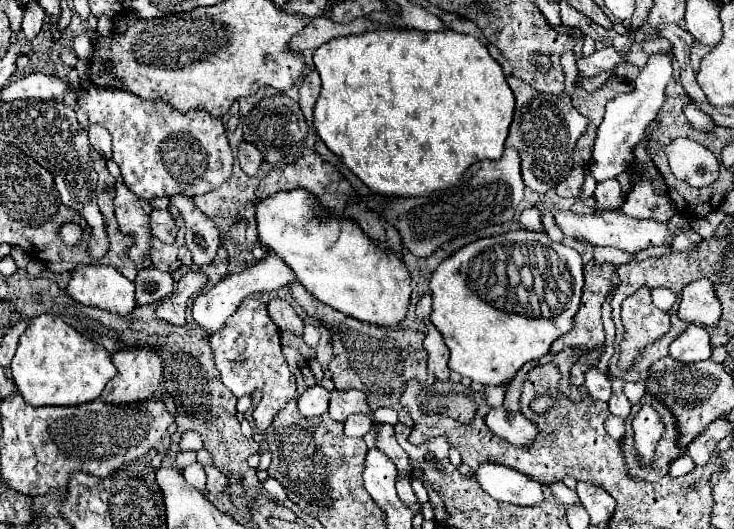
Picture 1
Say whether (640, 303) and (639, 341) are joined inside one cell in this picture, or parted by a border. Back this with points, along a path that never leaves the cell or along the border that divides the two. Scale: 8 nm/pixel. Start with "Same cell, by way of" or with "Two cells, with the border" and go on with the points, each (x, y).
Same cell, by way of (639, 322)

